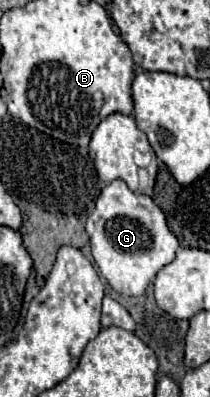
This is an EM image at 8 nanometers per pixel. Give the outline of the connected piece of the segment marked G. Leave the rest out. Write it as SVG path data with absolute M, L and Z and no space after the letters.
M113 180L101 190L95 210L87 218L91 254L111 288L123 296L141 296L155 274L175 258L177 238L167 228L165 214L147 194L135 194L123 180Z

